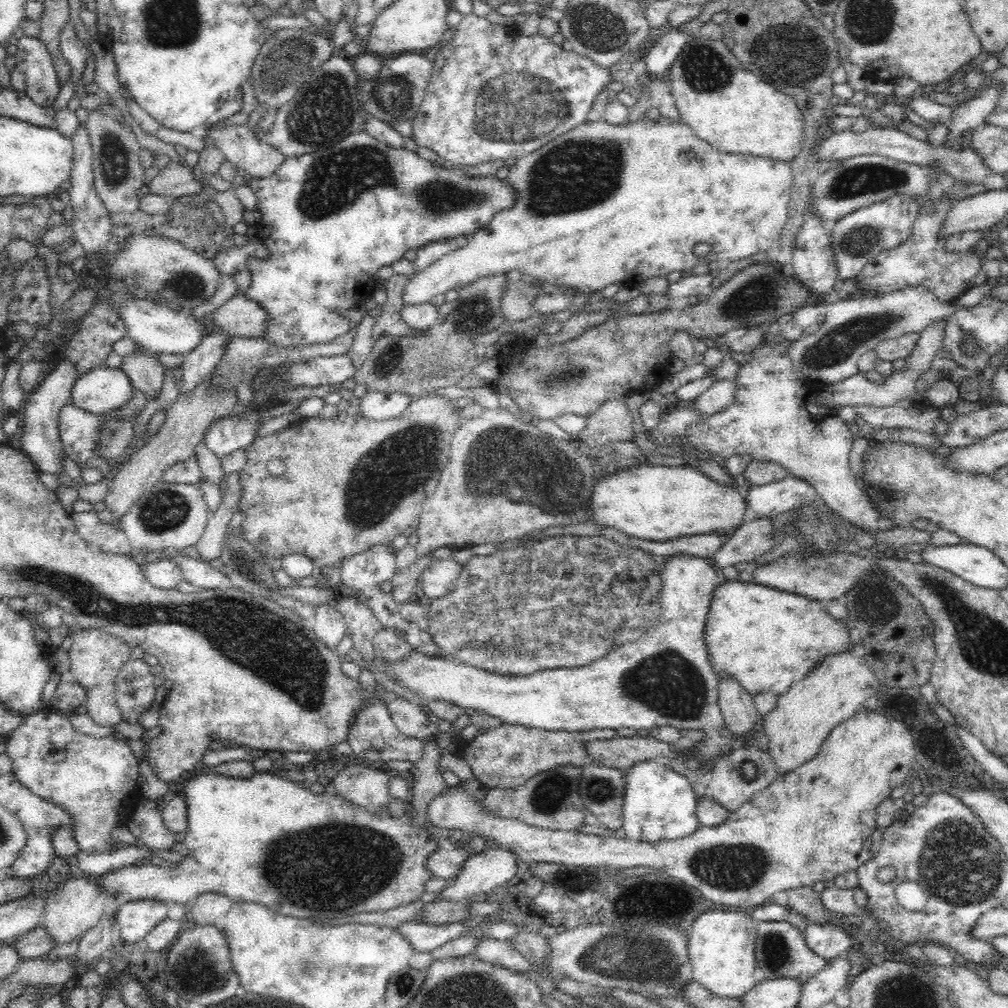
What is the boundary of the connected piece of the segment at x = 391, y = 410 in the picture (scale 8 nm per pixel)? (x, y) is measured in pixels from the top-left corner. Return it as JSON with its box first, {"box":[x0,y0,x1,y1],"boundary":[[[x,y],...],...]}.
{"box":[358,392,415,421],"boundary":[[[366,392],[360,398],[358,410],[365,419],[387,421],[402,416],[414,400],[415,397],[402,392]]]}

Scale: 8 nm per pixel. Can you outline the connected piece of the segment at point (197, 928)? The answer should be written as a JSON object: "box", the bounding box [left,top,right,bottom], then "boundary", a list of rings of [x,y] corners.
{"box":[162,924,239,1007],"boundary":[[[213,924],[195,925],[194,928],[182,932],[166,952],[168,958],[162,958],[168,960],[168,964],[164,964],[164,978],[168,978],[168,986],[176,990],[180,998],[207,1007],[234,996],[239,986],[238,975],[228,959],[225,935]]]}

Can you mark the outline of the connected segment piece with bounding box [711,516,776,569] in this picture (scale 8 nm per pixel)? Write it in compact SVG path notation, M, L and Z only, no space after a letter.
M772 517L745 519L711 558L719 569L737 562L753 562L776 544Z

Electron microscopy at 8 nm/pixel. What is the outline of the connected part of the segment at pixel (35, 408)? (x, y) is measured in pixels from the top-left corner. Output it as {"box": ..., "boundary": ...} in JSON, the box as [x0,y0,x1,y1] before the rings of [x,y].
{"box":[18,358,79,474],"boundary":[[[64,358],[46,377],[40,379],[39,385],[32,393],[27,394],[24,402],[24,422],[21,423],[18,435],[23,442],[23,450],[40,473],[56,474],[64,472],[62,460],[65,451],[58,433],[58,414],[68,405],[70,390],[79,374],[76,365]]]}

